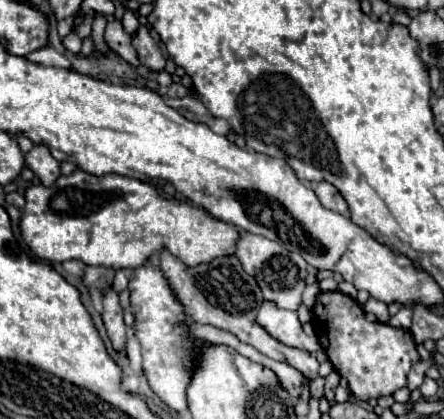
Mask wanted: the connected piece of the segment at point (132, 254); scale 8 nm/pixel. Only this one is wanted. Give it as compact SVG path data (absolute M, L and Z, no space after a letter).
M77 169L69 177L61 175L51 187L43 185L29 187L25 199L27 205L23 209L21 235L25 243L33 249L33 253L49 263L79 259L85 265L103 265L111 269L137 269L145 265L151 257L167 249L183 265L197 267L201 263L211 263L217 257L235 255L237 239L241 237L241 231L235 225L215 219L203 207L185 203L181 199L165 199L151 183L139 179L127 179L121 175L97 177Z

